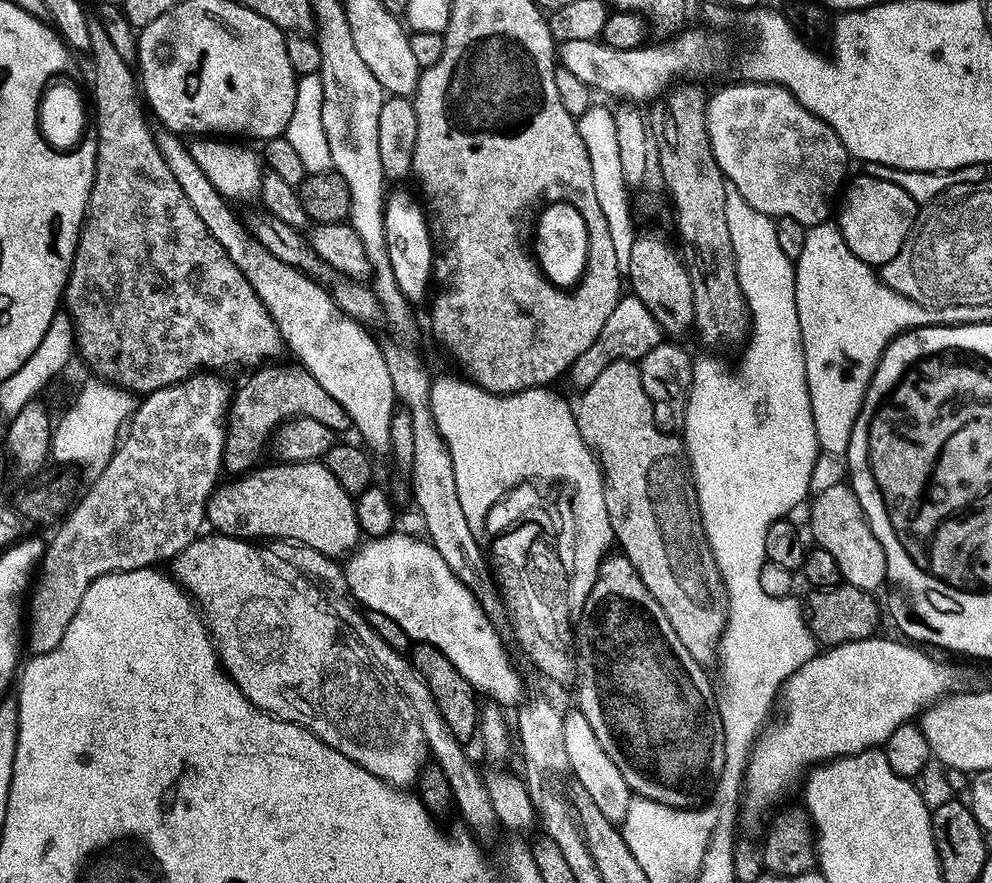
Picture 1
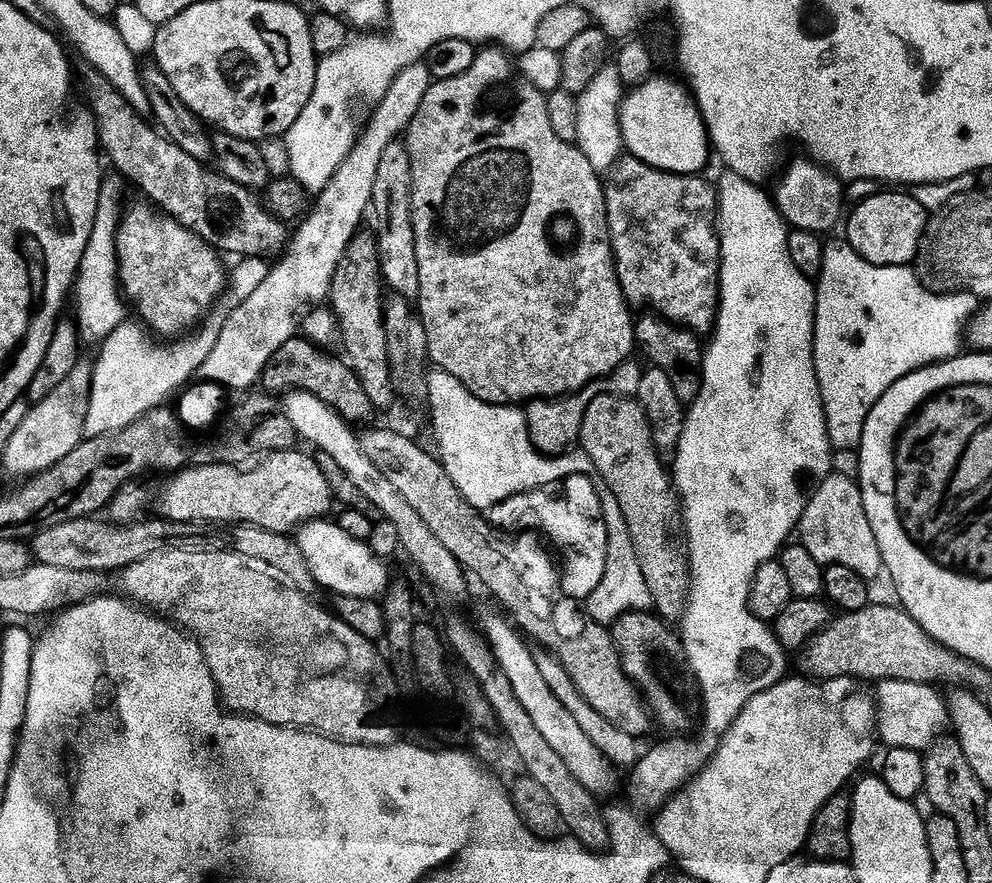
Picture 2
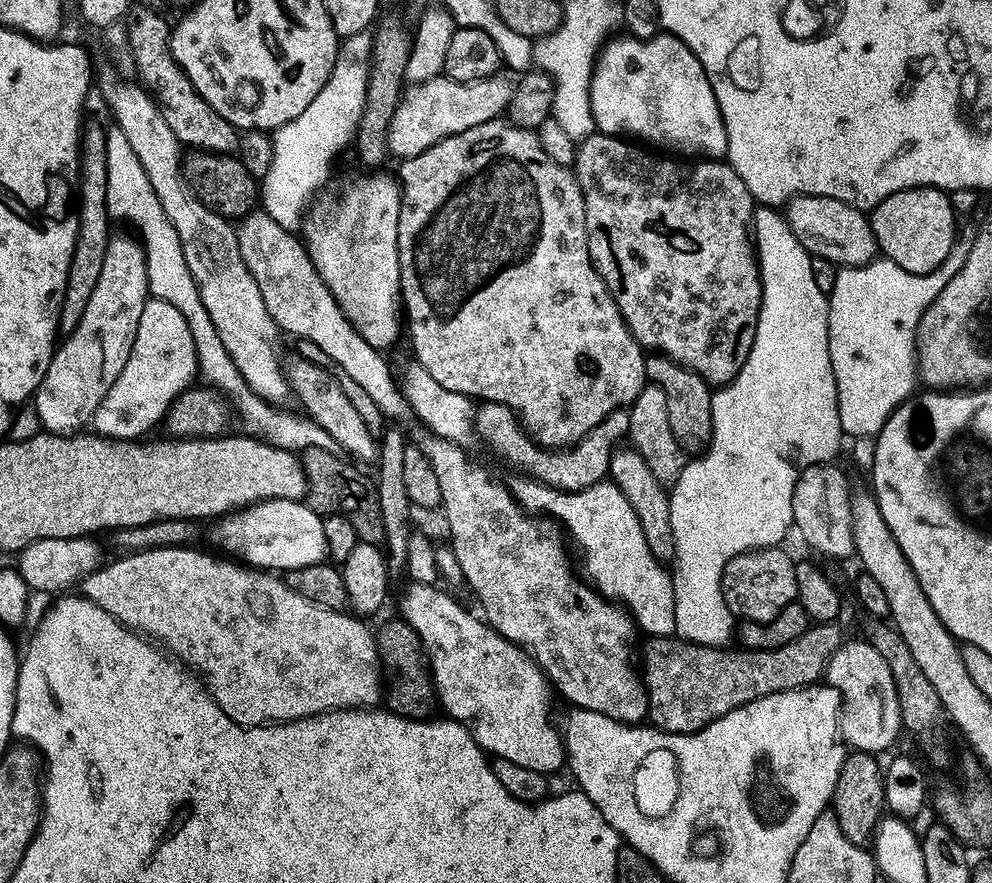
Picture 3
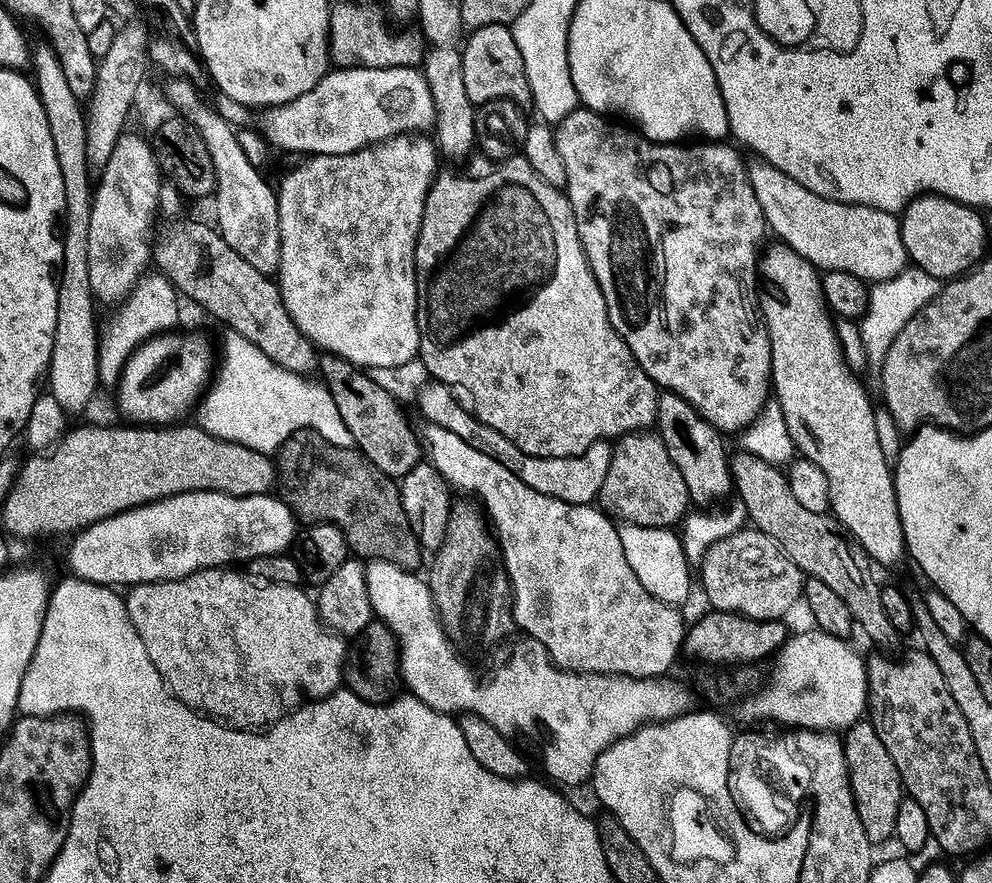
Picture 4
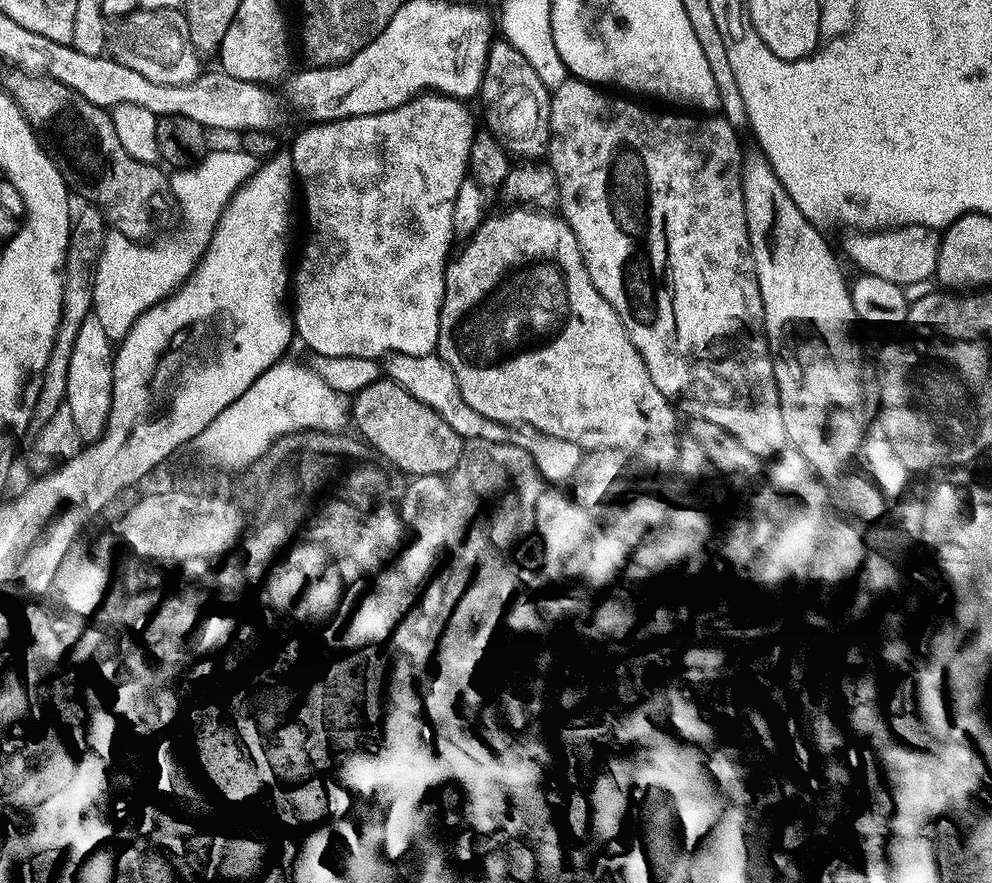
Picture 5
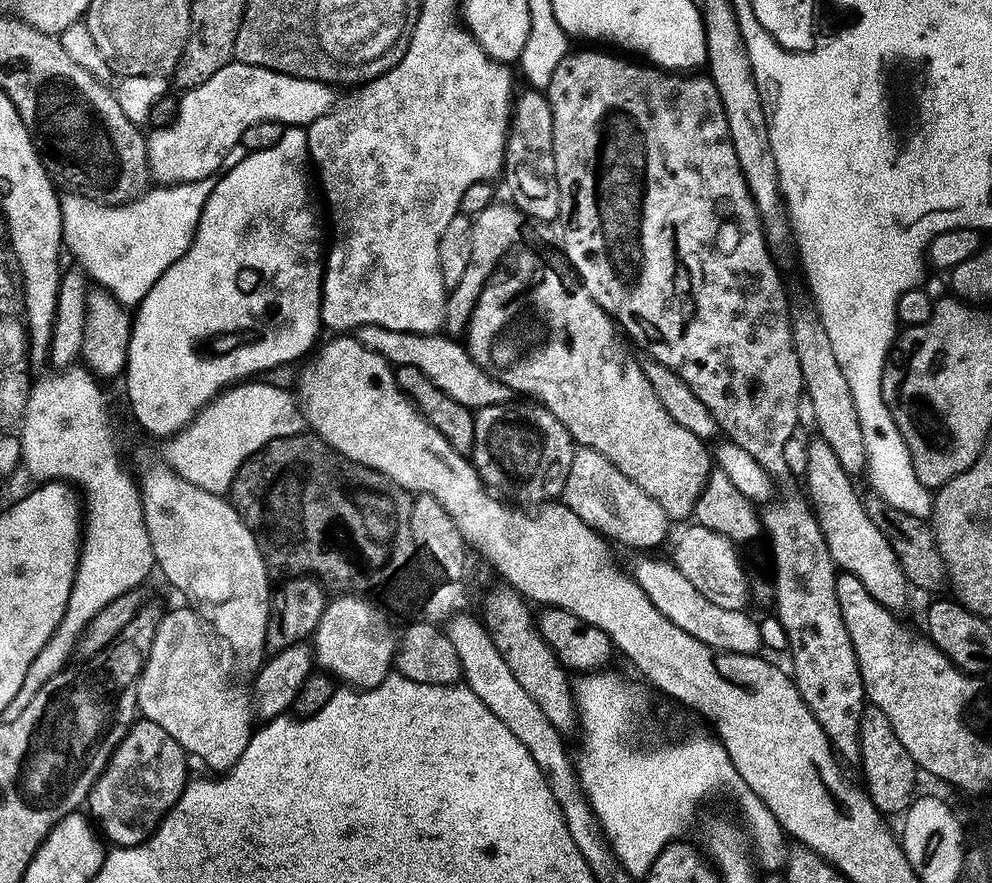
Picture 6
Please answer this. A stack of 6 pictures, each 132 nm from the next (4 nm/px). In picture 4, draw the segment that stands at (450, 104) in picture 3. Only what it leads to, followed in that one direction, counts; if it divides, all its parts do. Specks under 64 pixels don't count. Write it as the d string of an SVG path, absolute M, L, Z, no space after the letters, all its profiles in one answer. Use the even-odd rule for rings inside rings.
M355 65L331 69L310 90L288 103L265 109L261 116L260 130L275 149L278 147L288 152L298 152L300 156L341 156L396 136L420 134L426 129L429 131L435 125L436 103L423 71L413 65L370 68Z

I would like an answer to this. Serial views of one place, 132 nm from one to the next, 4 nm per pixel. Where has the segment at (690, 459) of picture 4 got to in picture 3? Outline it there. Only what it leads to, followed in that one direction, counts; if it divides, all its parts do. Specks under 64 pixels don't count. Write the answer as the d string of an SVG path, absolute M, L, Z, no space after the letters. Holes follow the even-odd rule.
M648 354L644 357L644 375L666 394L666 411L670 417L670 430L688 454L700 454L712 440L713 389L692 368L674 362L669 356Z

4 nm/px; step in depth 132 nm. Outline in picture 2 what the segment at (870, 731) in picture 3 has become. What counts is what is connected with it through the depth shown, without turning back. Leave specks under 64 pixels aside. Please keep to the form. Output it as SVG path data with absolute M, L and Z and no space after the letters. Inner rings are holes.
M877 680L874 688L874 707L876 710L875 735L888 748L915 748L927 749L933 740L937 739L945 731L949 723L948 706L943 695L939 696L937 689L923 682L906 682L905 680Z

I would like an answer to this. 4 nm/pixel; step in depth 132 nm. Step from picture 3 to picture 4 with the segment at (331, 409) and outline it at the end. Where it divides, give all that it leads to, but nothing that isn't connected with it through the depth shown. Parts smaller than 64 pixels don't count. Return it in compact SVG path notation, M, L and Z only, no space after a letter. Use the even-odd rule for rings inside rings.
M208 224L162 233L160 241L154 244L154 264L160 267L157 269L185 301L193 300L198 307L205 308L214 319L225 324L225 329L248 339L278 366L301 374L315 373L318 349L298 330L294 318L290 318L282 302L279 283L272 276L263 276L254 270L254 266L230 250L219 231Z

